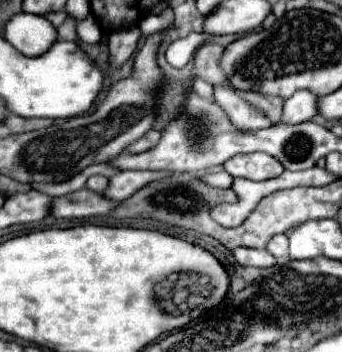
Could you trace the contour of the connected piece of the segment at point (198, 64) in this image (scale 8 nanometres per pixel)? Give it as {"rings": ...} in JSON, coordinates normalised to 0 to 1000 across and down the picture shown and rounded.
{"rings":[[[611,122],[611,128],[582,134],[576,151],[570,151],[564,213],[588,213],[617,241],[652,236],[658,230],[658,213],[652,213],[652,196],[640,185],[646,179],[646,162],[652,162],[652,145],[658,139],[646,128],[629,128],[629,122]]]}

